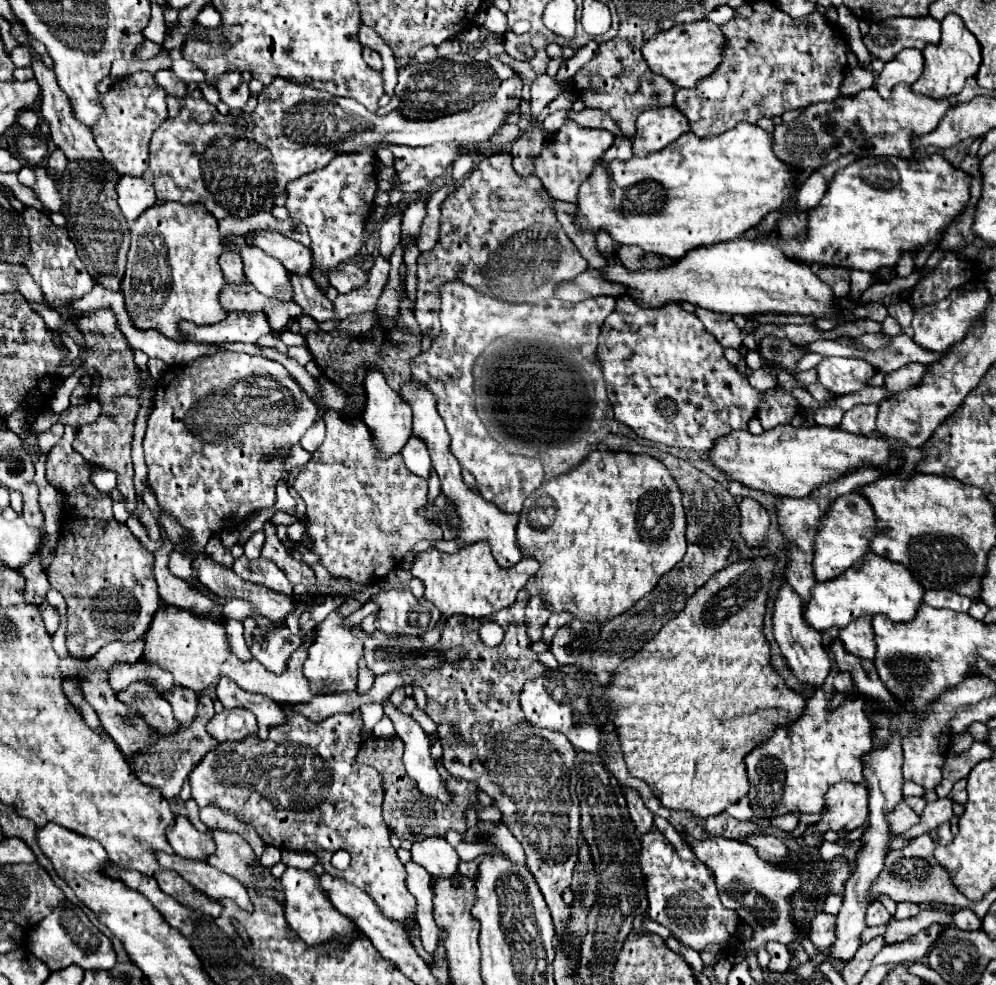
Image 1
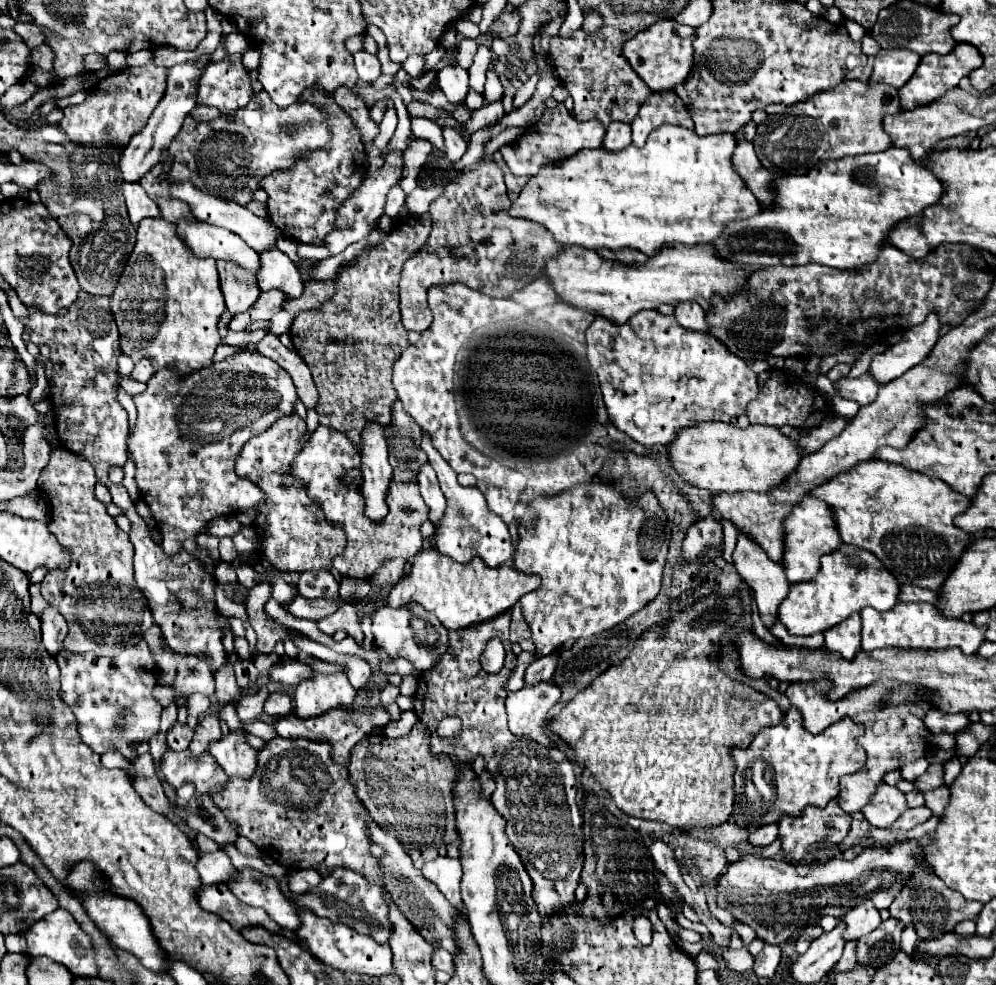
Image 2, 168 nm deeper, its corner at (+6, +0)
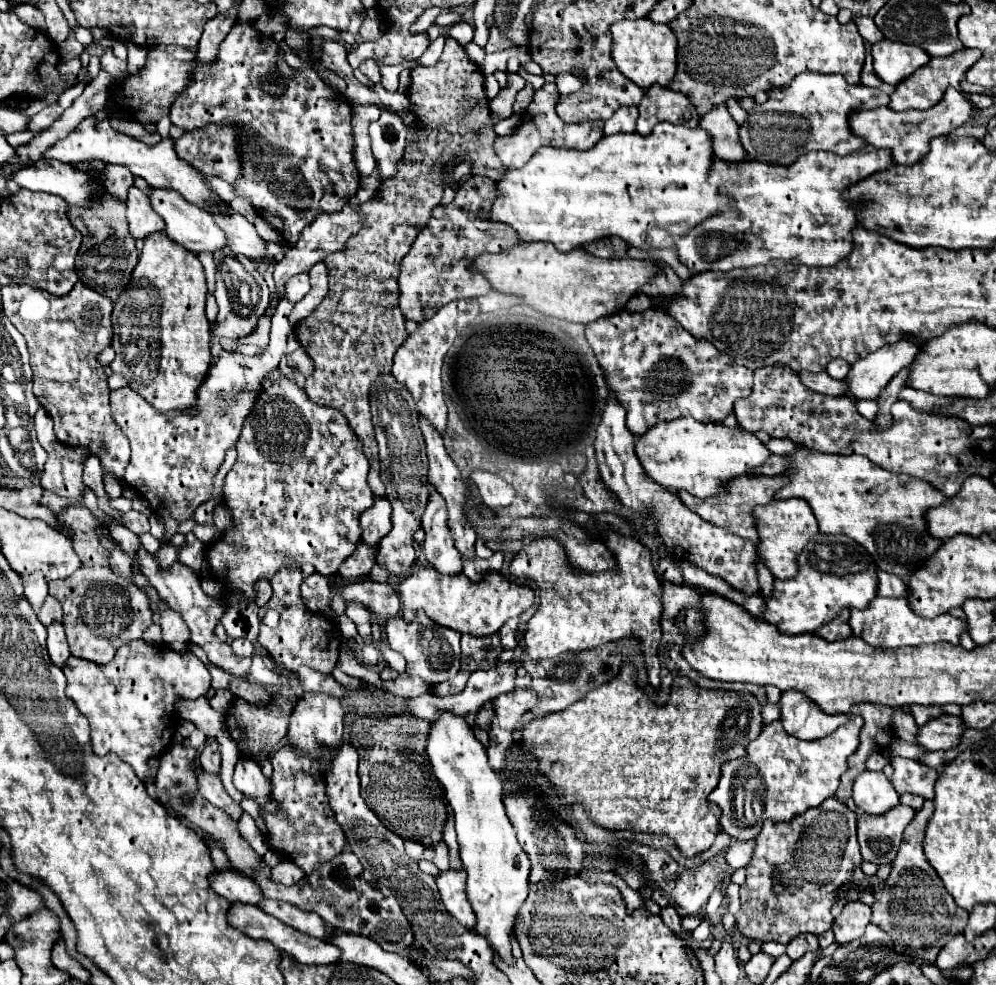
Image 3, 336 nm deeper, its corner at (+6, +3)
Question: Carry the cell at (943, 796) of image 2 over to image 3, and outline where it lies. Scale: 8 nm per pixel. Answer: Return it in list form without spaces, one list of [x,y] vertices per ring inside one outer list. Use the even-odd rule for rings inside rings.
[[[926,801],[922,811],[918,811],[914,821],[910,821],[910,825],[904,829],[902,845],[898,857],[892,863],[890,877],[884,881],[882,889],[874,891],[876,901],[872,903],[872,923],[892,937],[896,953],[920,955],[920,959],[926,963],[934,963],[938,951],[954,935],[962,933],[968,923],[968,913],[954,903],[934,867],[930,867],[928,859],[924,857],[922,841],[926,823],[932,817],[930,813],[934,813],[934,805],[932,801]]]

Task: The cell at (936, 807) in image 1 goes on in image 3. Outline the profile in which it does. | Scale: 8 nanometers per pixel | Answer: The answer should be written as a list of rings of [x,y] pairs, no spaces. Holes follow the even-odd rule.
[[[902,803],[890,809],[890,813],[882,815],[858,811],[858,839],[862,859],[876,865],[892,863],[902,841],[902,831],[912,821],[912,817],[914,809]]]

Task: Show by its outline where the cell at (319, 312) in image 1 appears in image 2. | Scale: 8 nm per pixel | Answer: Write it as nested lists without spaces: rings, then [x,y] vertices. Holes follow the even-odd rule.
[[[270,248],[260,254],[262,268],[258,274],[258,284],[262,290],[280,290],[288,298],[300,298],[304,290],[304,278],[292,264],[292,260],[278,248]]]

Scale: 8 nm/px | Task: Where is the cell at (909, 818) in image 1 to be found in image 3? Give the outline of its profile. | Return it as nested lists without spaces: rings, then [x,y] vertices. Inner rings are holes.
[[[862,771],[854,781],[852,799],[858,809],[870,815],[886,813],[900,803],[900,795],[894,791],[890,779],[880,771]]]

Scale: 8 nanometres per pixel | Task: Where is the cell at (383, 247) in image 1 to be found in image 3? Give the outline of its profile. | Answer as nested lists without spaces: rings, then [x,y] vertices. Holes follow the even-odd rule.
[[[382,111],[380,119],[370,123],[372,153],[382,179],[396,173],[396,165],[402,159],[406,147],[406,133],[408,129],[402,117],[392,111]]]

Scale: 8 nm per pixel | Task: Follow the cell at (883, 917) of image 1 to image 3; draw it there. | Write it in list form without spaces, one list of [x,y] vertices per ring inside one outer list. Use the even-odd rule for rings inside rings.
[[[860,901],[848,903],[842,909],[842,913],[834,919],[834,925],[832,925],[836,943],[846,945],[846,943],[862,937],[866,925],[870,923],[870,915],[872,915],[872,909],[868,905],[864,905]]]

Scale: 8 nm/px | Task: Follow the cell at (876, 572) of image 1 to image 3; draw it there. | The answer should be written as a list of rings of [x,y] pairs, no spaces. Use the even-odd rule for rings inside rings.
[[[818,533],[798,555],[796,577],[774,581],[772,595],[764,599],[764,619],[774,623],[778,631],[786,635],[814,633],[814,629],[832,621],[844,607],[866,609],[866,605],[876,597],[876,591],[876,565],[870,553],[866,553],[866,549],[856,541],[850,541],[850,537]]]

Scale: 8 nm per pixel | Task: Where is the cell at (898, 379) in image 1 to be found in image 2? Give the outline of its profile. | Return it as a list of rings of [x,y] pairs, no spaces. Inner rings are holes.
[[[864,374],[856,380],[840,380],[838,384],[840,386],[836,394],[848,400],[856,400],[860,406],[874,402],[874,396],[878,396],[878,390],[882,388],[882,384],[878,384],[878,380],[874,380],[870,374]]]

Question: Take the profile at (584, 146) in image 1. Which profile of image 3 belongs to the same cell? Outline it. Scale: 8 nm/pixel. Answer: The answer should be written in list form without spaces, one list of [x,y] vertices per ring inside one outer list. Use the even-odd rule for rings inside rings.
[[[544,83],[542,89],[534,91],[534,97],[526,109],[526,117],[522,117],[520,125],[516,127],[516,131],[512,135],[506,137],[498,137],[494,141],[494,151],[500,157],[502,165],[506,167],[522,167],[526,165],[526,161],[536,153],[538,147],[550,145],[550,147],[566,147],[566,149],[592,149],[600,139],[602,139],[602,127],[604,121],[588,121],[588,123],[578,123],[578,125],[568,125],[564,123],[558,115],[556,115],[556,85],[554,83]]]

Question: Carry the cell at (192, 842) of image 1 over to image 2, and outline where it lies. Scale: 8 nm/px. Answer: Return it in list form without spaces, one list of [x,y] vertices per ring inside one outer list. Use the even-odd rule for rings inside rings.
[[[216,850],[216,854],[198,852],[196,870],[204,884],[216,884],[216,882],[224,882],[224,878],[230,878],[228,872],[232,872],[234,866],[222,850]]]

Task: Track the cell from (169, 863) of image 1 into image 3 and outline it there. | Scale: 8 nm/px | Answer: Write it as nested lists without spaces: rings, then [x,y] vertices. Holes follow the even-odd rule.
[[[236,903],[230,907],[230,915],[228,915],[230,923],[244,931],[248,937],[254,937],[254,939],[262,939],[262,941],[270,941],[272,945],[276,945],[280,951],[284,951],[288,957],[292,957],[294,961],[298,963],[306,963],[306,965],[332,965],[332,963],[338,963],[340,961],[340,949],[336,945],[330,945],[330,943],[324,943],[324,941],[318,941],[306,933],[298,933],[294,929],[290,929],[288,925],[282,925],[282,921],[278,921],[276,917],[264,913],[262,909],[258,907],[252,907],[252,905],[242,905],[242,903]]]

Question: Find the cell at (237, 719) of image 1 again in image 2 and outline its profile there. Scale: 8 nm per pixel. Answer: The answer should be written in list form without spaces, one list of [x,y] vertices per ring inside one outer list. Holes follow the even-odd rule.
[[[230,730],[210,744],[210,754],[218,760],[228,776],[252,776],[256,768],[256,750],[248,744],[246,730]]]

